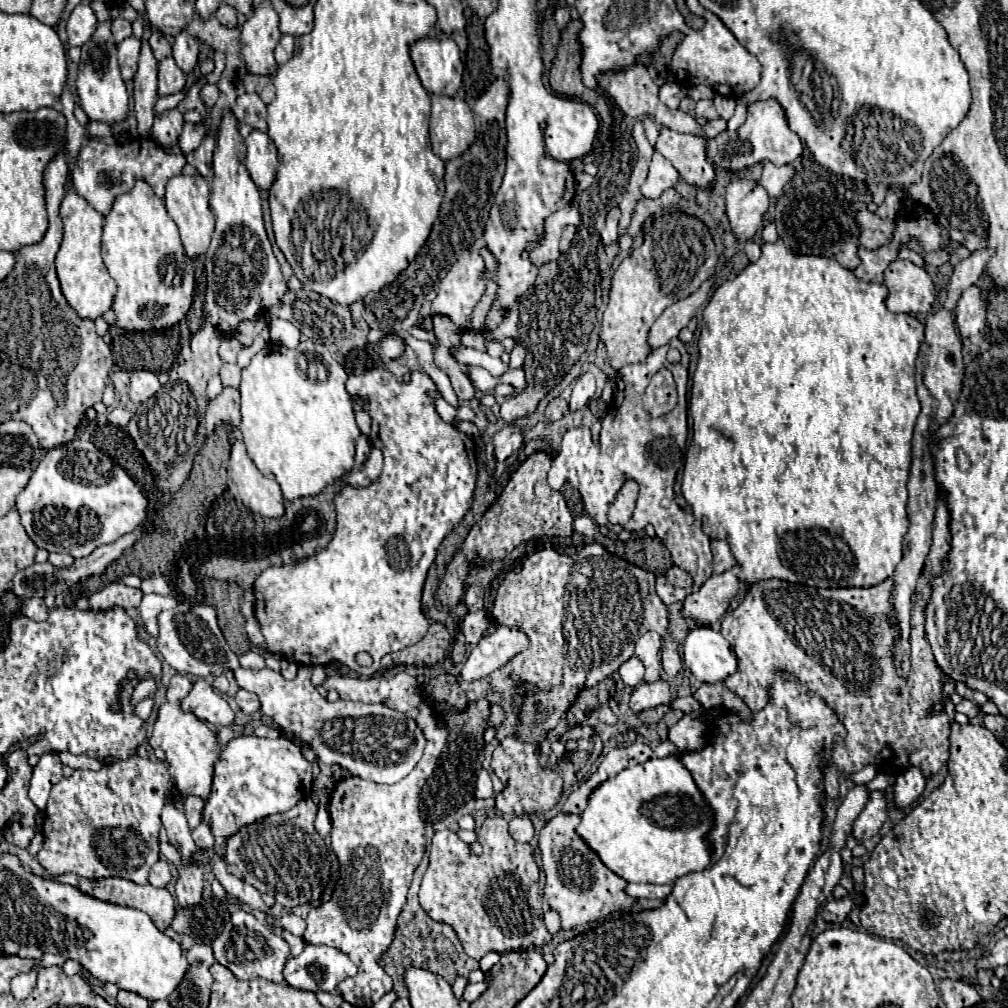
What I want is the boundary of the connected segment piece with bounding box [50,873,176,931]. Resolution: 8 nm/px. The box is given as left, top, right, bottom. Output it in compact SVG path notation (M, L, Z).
M58 875L58 877L50 877L58 883L68 883L72 887L76 887L78 891L82 891L84 895L90 895L90 897L96 897L100 901L106 901L106 903L114 903L114 905L126 905L126 907L134 907L134 909L140 909L140 911L146 911L150 915L150 919L154 921L154 925L164 931L166 927L170 927L174 915L176 915L176 905L174 905L174 897L168 893L168 889L158 889L158 887L152 887L150 883L146 885L136 885L134 881L128 881L128 879L122 879L122 877L106 877L106 879L100 879L100 881L92 881L92 879L86 879L86 877L80 877L80 875Z

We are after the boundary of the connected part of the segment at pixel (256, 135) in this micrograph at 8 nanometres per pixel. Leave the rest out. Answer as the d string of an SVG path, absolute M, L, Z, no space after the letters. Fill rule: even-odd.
M254 129L244 139L244 145L246 145L246 159L244 159L246 171L250 173L258 189L264 191L270 189L272 181L276 181L276 165L278 165L274 143L266 133Z

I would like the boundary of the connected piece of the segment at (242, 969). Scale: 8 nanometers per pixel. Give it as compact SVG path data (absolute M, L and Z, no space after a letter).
M238 911L232 915L230 923L224 927L224 931L214 939L212 943L214 957L220 965L228 967L238 979L254 979L254 977L264 977L270 981L286 983L282 977L284 963L290 957L290 945L274 933L272 927L260 923L252 913Z

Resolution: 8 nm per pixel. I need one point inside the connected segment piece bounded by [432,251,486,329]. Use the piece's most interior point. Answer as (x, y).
(461, 289)

